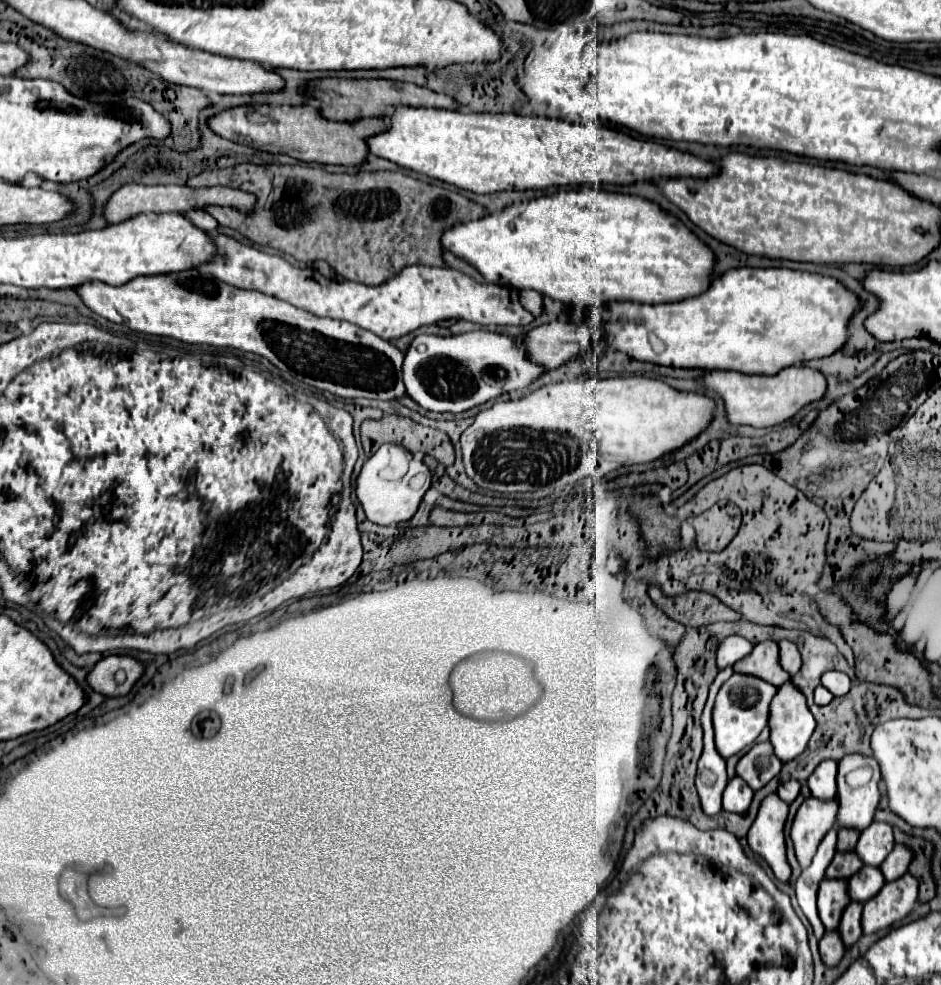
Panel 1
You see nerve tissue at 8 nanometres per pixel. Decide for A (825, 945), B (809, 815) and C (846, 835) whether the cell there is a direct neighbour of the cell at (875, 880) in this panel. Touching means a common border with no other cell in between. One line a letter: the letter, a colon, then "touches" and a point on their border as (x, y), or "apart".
A: apart
B: apart
C: apart

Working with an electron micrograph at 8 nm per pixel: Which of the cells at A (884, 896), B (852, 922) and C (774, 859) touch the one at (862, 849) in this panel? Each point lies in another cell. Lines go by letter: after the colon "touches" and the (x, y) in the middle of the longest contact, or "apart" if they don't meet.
A: apart
B: apart
C: apart

